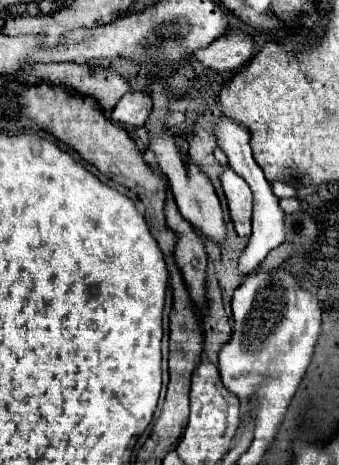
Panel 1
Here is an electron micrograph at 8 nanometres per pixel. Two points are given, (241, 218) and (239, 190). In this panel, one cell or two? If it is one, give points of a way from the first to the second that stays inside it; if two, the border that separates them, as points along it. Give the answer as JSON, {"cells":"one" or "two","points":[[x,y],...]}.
{"cells":"one","points":[[237,204]]}

